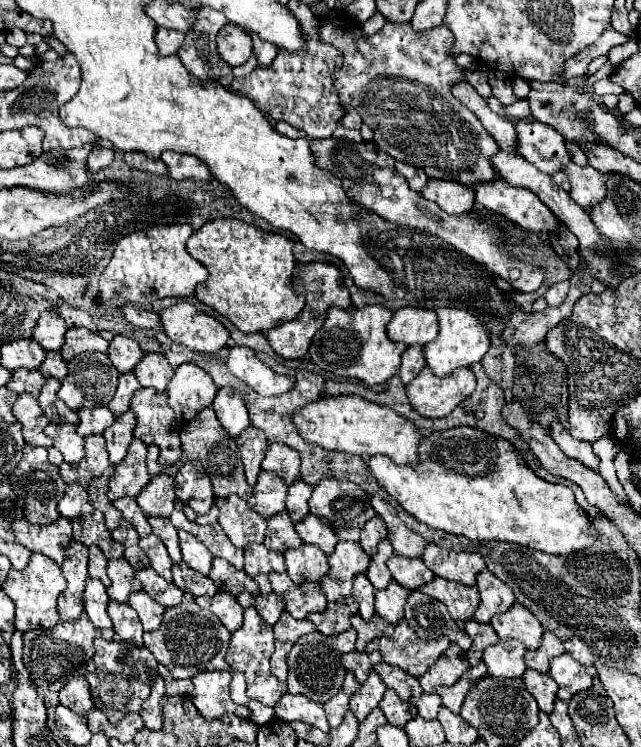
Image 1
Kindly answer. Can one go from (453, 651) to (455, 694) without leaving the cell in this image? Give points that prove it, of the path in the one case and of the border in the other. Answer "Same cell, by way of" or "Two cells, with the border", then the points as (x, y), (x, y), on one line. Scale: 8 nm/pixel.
Two cells, with the border (435, 692), (436, 687), (442, 685), (455, 685), (456, 681), (459, 681), (460, 677), (463, 677), (463, 674), (467, 672), (467, 670), (471, 666)

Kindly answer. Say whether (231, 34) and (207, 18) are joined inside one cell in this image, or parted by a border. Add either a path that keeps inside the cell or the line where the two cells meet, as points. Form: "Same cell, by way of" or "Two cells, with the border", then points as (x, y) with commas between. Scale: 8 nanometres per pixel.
Two cells, with the border (229, 22), (216, 37), (216, 49), (219, 53), (219, 60), (228, 63), (233, 68)

